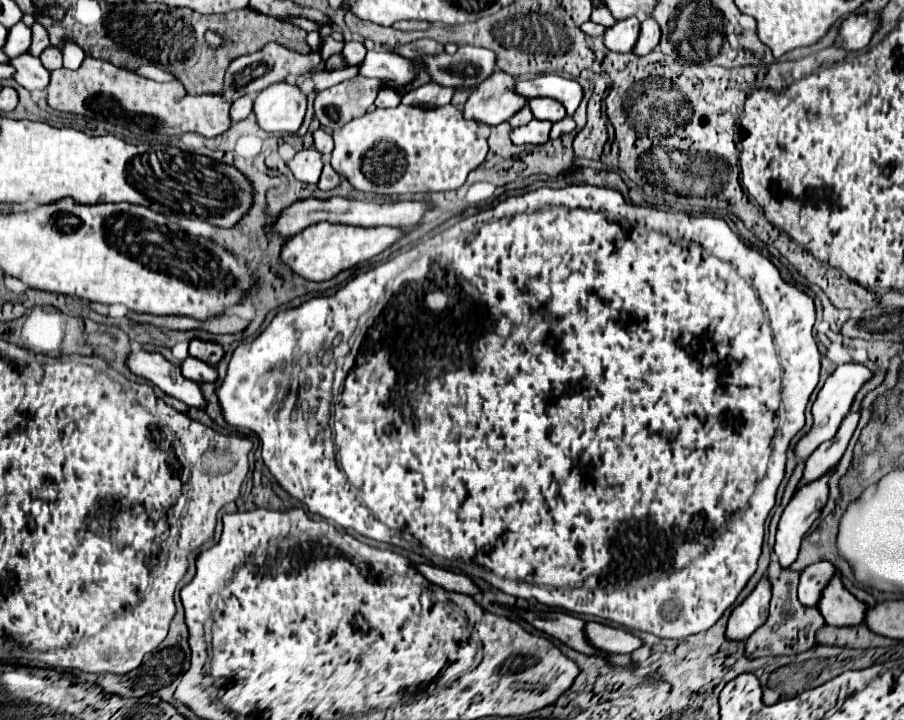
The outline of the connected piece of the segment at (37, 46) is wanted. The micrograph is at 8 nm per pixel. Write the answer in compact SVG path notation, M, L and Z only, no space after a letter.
M38 22L32 26L32 46L30 46L30 54L32 56L40 56L44 48L48 48L50 42L48 42L48 32L44 30L44 26L40 26Z

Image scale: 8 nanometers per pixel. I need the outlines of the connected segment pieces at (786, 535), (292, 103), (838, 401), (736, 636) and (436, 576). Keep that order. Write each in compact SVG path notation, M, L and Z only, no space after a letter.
M830 472L816 482L802 486L784 508L774 544L774 554L782 568L788 568L796 560L802 536L808 532L812 522L818 518L822 506L826 504L828 476Z
M278 82L256 96L252 110L262 130L294 134L304 120L306 94L294 84Z
M850 362L850 364L842 364L842 366L838 366L838 368L834 370L834 374L826 380L826 384L822 386L822 390L818 392L818 398L816 398L816 402L814 402L814 406L812 406L812 418L814 418L814 422L812 422L810 432L804 434L804 436L798 440L796 448L794 448L794 454L796 454L798 460L806 460L822 442L834 438L834 434L838 432L838 428L840 428L844 416L846 416L848 410L850 410L850 404L852 404L856 392L858 392L860 386L862 386L866 380L870 380L870 378L872 378L872 372L870 372L866 366L852 364L852 362Z
M760 580L752 594L732 610L726 626L726 638L730 642L746 640L756 628L760 628L768 616L768 602L770 602L770 588L768 580Z
M414 564L414 568L426 576L428 582L432 584L438 584L446 590L452 590L452 592L460 592L460 594L478 594L480 588L472 584L472 580L464 574L456 574L452 570L444 570L444 568L438 568L438 566L430 566L430 564Z

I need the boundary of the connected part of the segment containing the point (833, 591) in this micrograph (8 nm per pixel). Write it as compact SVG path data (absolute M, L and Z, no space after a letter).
M834 576L824 590L824 596L818 604L820 614L824 616L828 626L858 626L864 622L868 604L856 600L840 582L838 576Z

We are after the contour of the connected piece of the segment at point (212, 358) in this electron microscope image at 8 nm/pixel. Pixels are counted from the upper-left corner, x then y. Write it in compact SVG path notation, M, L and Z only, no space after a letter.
M194 338L190 342L190 356L196 356L210 366L216 366L220 362L222 354L224 354L224 348L218 342L206 342L200 338Z

